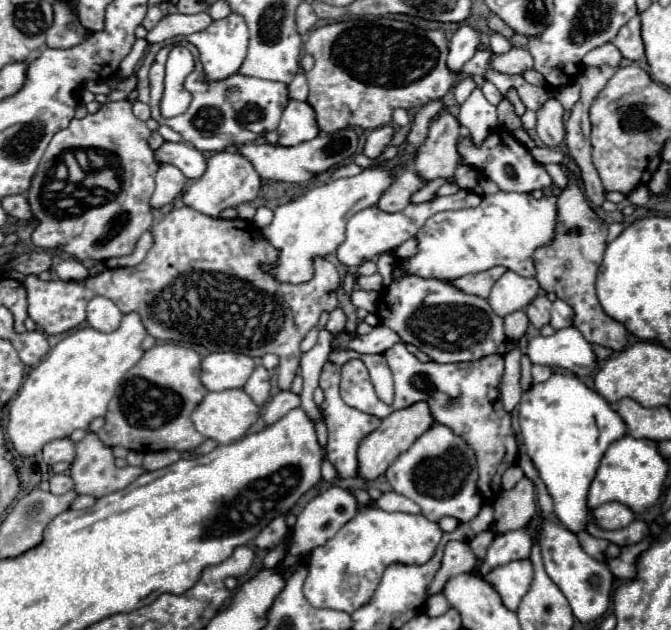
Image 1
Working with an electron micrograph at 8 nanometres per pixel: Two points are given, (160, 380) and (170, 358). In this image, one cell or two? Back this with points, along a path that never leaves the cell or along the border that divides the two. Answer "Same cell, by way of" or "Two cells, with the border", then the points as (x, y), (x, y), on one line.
Same cell, by way of (166, 370)

